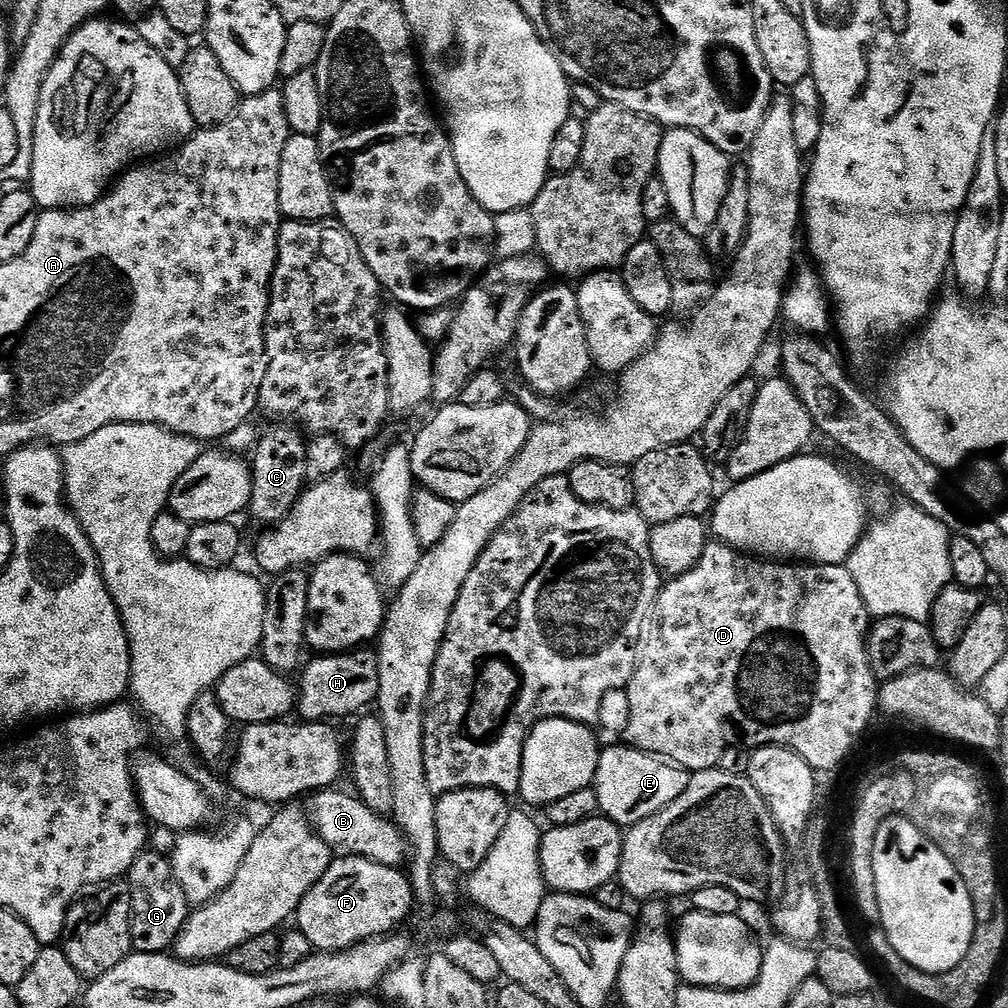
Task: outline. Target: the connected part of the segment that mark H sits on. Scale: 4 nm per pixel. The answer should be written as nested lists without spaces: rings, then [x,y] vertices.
[[[372,650],[320,654],[315,657],[317,660],[309,659],[303,665],[298,679],[298,716],[301,721],[336,722],[339,716],[355,717],[379,701],[380,658],[375,651],[368,651]]]

